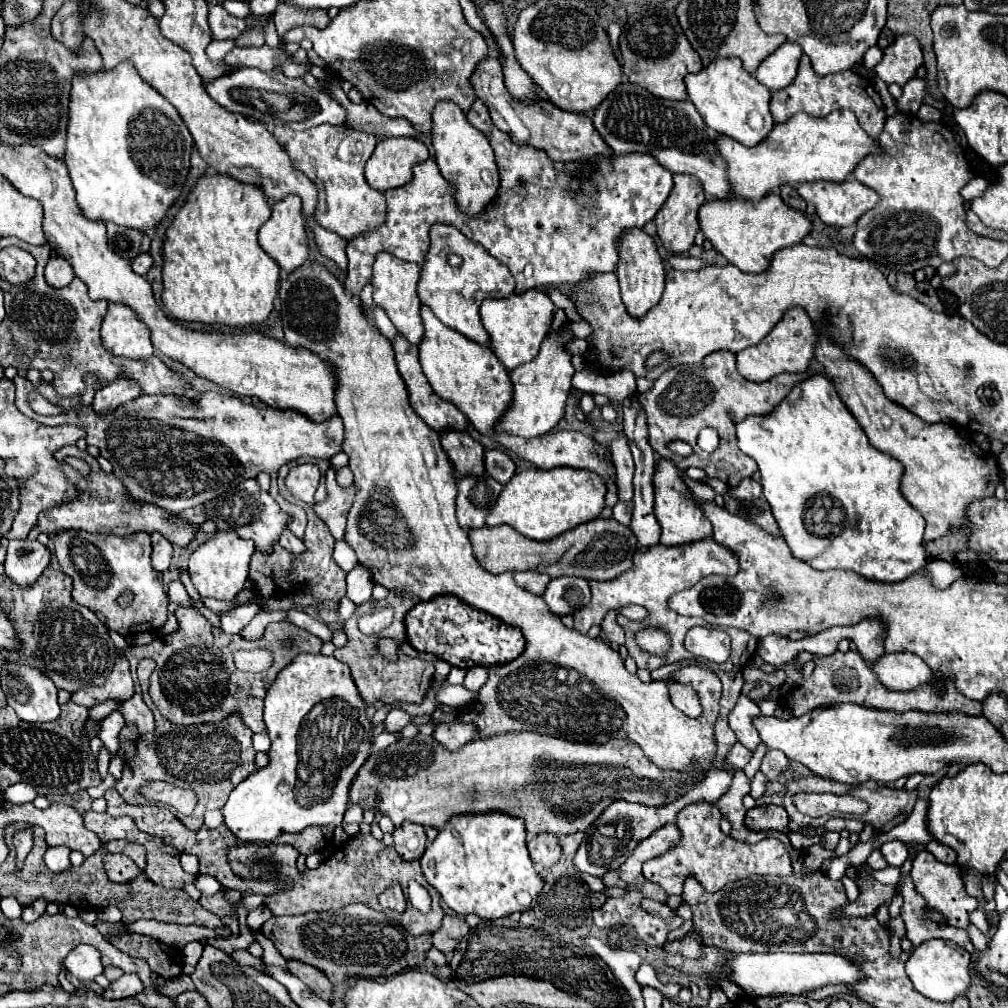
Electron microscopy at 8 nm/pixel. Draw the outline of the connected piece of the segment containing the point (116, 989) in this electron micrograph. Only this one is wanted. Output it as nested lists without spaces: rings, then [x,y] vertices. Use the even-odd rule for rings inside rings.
[[[125,973],[121,979],[113,981],[109,989],[103,991],[105,999],[123,999],[123,997],[133,997],[143,989],[139,977],[135,973]]]

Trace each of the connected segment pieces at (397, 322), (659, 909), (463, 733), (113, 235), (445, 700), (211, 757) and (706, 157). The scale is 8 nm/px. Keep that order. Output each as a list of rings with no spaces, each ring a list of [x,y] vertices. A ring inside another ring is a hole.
[[[379,253],[373,263],[373,301],[375,305],[381,305],[385,313],[389,315],[391,323],[397,327],[401,335],[409,339],[409,343],[419,345],[423,341],[423,321],[421,321],[421,303],[417,297],[417,281],[421,277],[421,267],[417,263],[407,263],[391,253]]]
[[[643,899],[641,909],[645,909],[651,915],[657,915],[657,917],[675,917],[673,909],[669,909],[665,903],[659,903],[659,901],[653,901],[653,899]]]
[[[451,721],[451,723],[439,723],[433,737],[445,745],[447,749],[459,749],[467,741],[473,741],[479,737],[479,729],[473,723],[463,721]]]
[[[107,223],[107,237],[109,237],[109,247],[121,255],[123,259],[133,259],[137,253],[147,253],[149,251],[149,235],[141,233],[137,229],[125,229],[115,223]]]
[[[445,683],[439,691],[435,701],[439,705],[449,705],[449,707],[465,707],[469,703],[473,703],[477,697],[477,693],[469,693],[469,689],[465,689],[463,685],[449,685]]]
[[[233,713],[219,723],[187,727],[169,721],[155,721],[155,731],[143,733],[135,741],[137,755],[125,761],[123,775],[115,783],[115,789],[131,805],[141,803],[137,789],[145,781],[167,781],[177,787],[191,789],[197,795],[197,807],[193,815],[185,817],[179,813],[177,819],[189,829],[199,829],[203,825],[203,813],[209,809],[221,809],[227,803],[227,797],[233,791],[233,787],[237,787],[255,771],[255,749],[251,737],[253,731],[241,721],[239,713]]]
[[[623,81],[595,109],[593,127],[615,155],[649,153],[659,165],[671,173],[689,173],[699,177],[705,193],[711,199],[733,199],[733,189],[727,177],[725,159],[719,155],[713,131],[707,129],[695,105],[687,101],[667,101],[651,95],[647,89]]]

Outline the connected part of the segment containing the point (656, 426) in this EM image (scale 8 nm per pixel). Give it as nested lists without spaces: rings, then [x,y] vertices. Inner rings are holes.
[[[729,351],[709,353],[705,361],[685,367],[681,375],[673,375],[673,369],[669,369],[655,381],[651,391],[639,395],[649,423],[649,445],[661,459],[673,461],[679,469],[699,467],[709,477],[717,477],[723,483],[735,487],[741,479],[751,477],[757,471],[757,463],[737,447],[735,425],[749,415],[769,415],[795,385],[817,373],[823,373],[823,369],[807,369],[805,373],[795,375],[781,373],[767,383],[753,383],[737,373],[735,355]],[[705,427],[711,427],[719,433],[719,447],[713,453],[705,453],[697,447],[697,433]],[[671,441],[689,443],[693,447],[693,453],[689,457],[681,457],[669,451],[667,445]]]

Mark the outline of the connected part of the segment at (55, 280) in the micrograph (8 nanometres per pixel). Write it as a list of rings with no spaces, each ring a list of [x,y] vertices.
[[[53,257],[49,259],[49,263],[45,265],[45,281],[59,289],[59,287],[65,287],[69,285],[69,281],[75,277],[73,273],[73,267],[63,259],[63,257]]]

